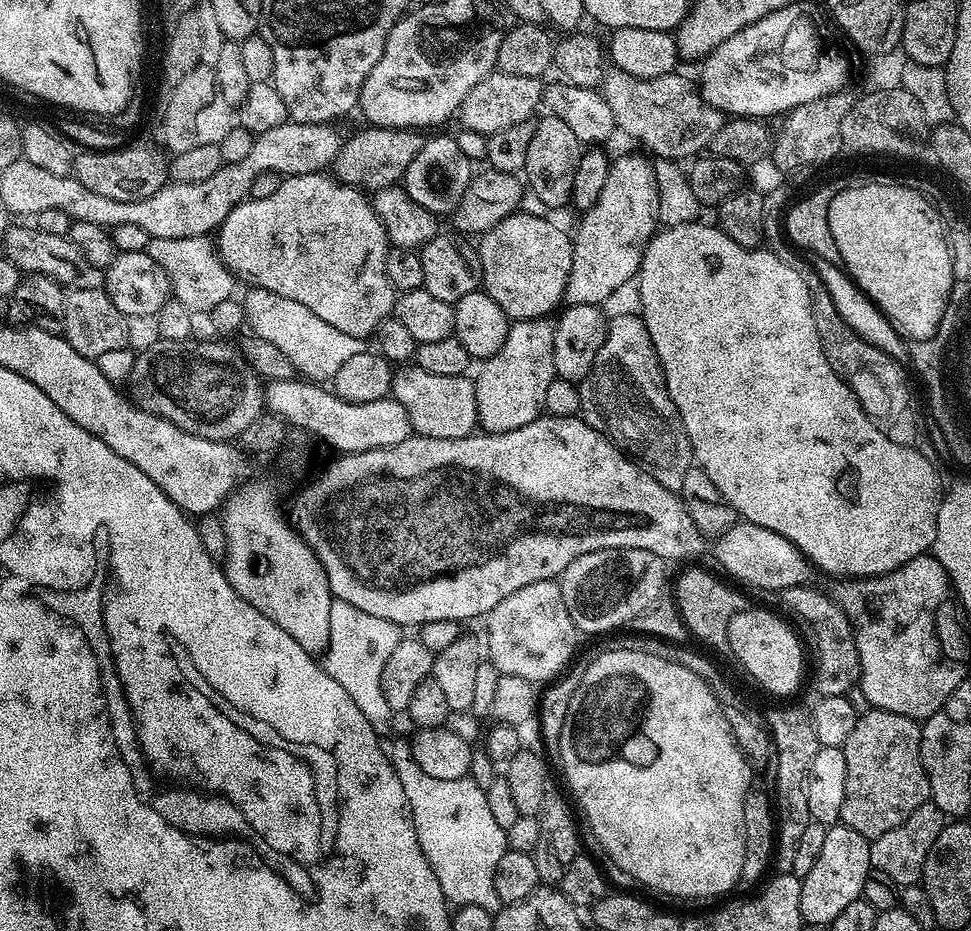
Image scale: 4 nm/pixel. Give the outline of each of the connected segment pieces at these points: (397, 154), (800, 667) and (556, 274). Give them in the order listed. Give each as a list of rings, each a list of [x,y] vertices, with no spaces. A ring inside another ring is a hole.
[[[364,126],[345,141],[336,156],[334,175],[368,194],[383,188],[395,188],[403,181],[410,162],[422,150],[426,136],[415,128],[377,128]]]
[[[749,606],[732,622],[732,642],[746,658],[753,681],[776,696],[788,696],[806,680],[806,648],[791,623],[764,608]],[[792,627],[792,628],[791,628]]]
[[[517,210],[479,237],[483,291],[502,306],[509,321],[551,317],[565,299],[572,269],[572,236],[548,219],[547,215],[534,216]]]

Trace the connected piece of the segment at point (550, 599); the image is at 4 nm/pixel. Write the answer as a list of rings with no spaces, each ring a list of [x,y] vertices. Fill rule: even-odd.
[[[543,580],[530,586],[522,586],[522,590],[516,590],[514,594],[510,594],[510,598],[502,598],[502,602],[498,602],[498,606],[488,612],[486,623],[486,656],[502,676],[518,674],[518,678],[526,678],[532,684],[540,686],[555,680],[573,663],[572,655],[576,652],[578,629],[570,618],[570,610],[566,610],[566,601],[562,599],[562,590],[556,580]]]

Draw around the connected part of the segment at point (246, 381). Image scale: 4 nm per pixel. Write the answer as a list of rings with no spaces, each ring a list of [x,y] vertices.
[[[189,338],[178,342],[160,340],[153,348],[146,349],[144,353],[141,351],[126,385],[127,395],[142,410],[158,418],[166,418],[166,422],[174,422],[174,426],[178,426],[183,432],[189,432],[198,438],[235,441],[242,434],[242,430],[246,430],[246,426],[250,426],[250,422],[254,422],[254,418],[258,418],[265,411],[265,381],[256,375],[237,345],[235,348],[232,342],[224,338],[196,339]]]

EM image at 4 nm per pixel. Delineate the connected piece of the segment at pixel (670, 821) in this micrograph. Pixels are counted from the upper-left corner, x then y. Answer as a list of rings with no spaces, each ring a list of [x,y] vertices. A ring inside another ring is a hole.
[[[608,648],[604,650],[601,656],[596,656],[585,667],[580,674],[578,682],[578,690],[574,690],[574,694],[570,698],[570,706],[566,710],[566,722],[562,726],[562,738],[560,739],[560,751],[558,753],[560,764],[564,767],[564,780],[568,783],[568,788],[572,791],[571,799],[580,803],[580,808],[584,811],[584,816],[588,819],[588,824],[592,827],[592,836],[598,843],[604,847],[604,852],[629,876],[632,880],[637,880],[640,884],[645,884],[648,888],[653,888],[656,892],[661,892],[664,896],[677,896],[680,900],[708,900],[711,896],[727,897],[735,884],[741,883],[740,875],[742,874],[742,857],[746,854],[746,830],[742,826],[742,802],[746,802],[746,794],[753,787],[754,773],[748,767],[746,758],[742,754],[742,750],[738,746],[738,742],[734,742],[734,734],[730,730],[730,726],[726,722],[726,714],[723,712],[723,706],[719,704],[718,698],[712,693],[710,685],[696,674],[691,673],[685,666],[680,666],[677,662],[670,662],[664,658],[655,657],[652,654],[639,652],[638,650],[630,650],[629,648]]]

